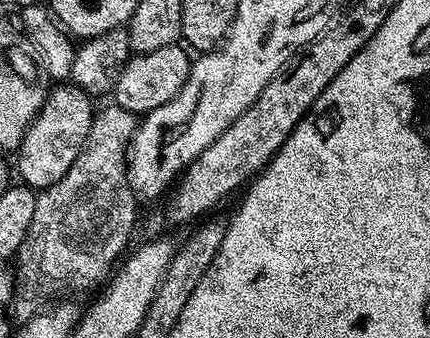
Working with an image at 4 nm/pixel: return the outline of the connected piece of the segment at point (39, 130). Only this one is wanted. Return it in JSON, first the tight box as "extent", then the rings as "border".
{"extent":[17,84,93,192],"border":[[[59,84],[59,86],[48,93],[39,110],[39,114],[31,121],[31,127],[25,132],[23,143],[20,144],[17,157],[19,157],[19,178],[22,185],[31,187],[38,192],[47,190],[65,172],[69,172],[73,160],[77,160],[77,152],[85,144],[89,136],[93,109],[91,110],[92,99],[84,90],[80,90],[74,84]]]}

